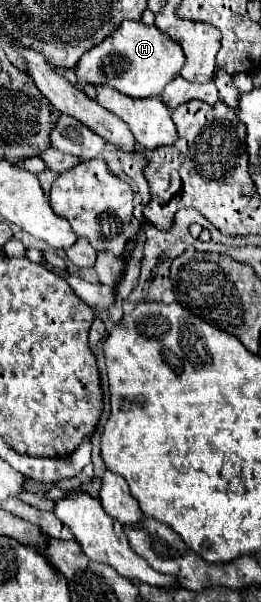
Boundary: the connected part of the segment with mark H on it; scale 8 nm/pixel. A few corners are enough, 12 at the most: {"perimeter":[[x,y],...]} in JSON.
{"perimeter":[[155,25],[121,27],[79,59],[79,85],[161,95],[185,57]]}

